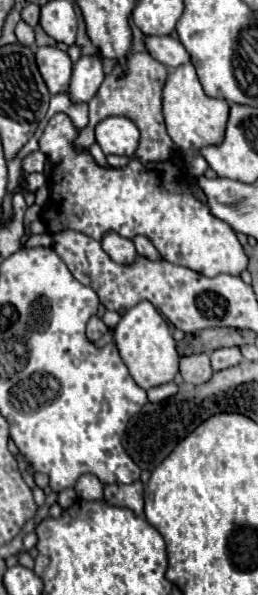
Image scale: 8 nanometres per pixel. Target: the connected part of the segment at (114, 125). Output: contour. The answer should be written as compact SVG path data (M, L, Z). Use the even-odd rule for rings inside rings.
M107 117L95 127L95 141L105 155L131 157L139 143L139 131L127 117Z

